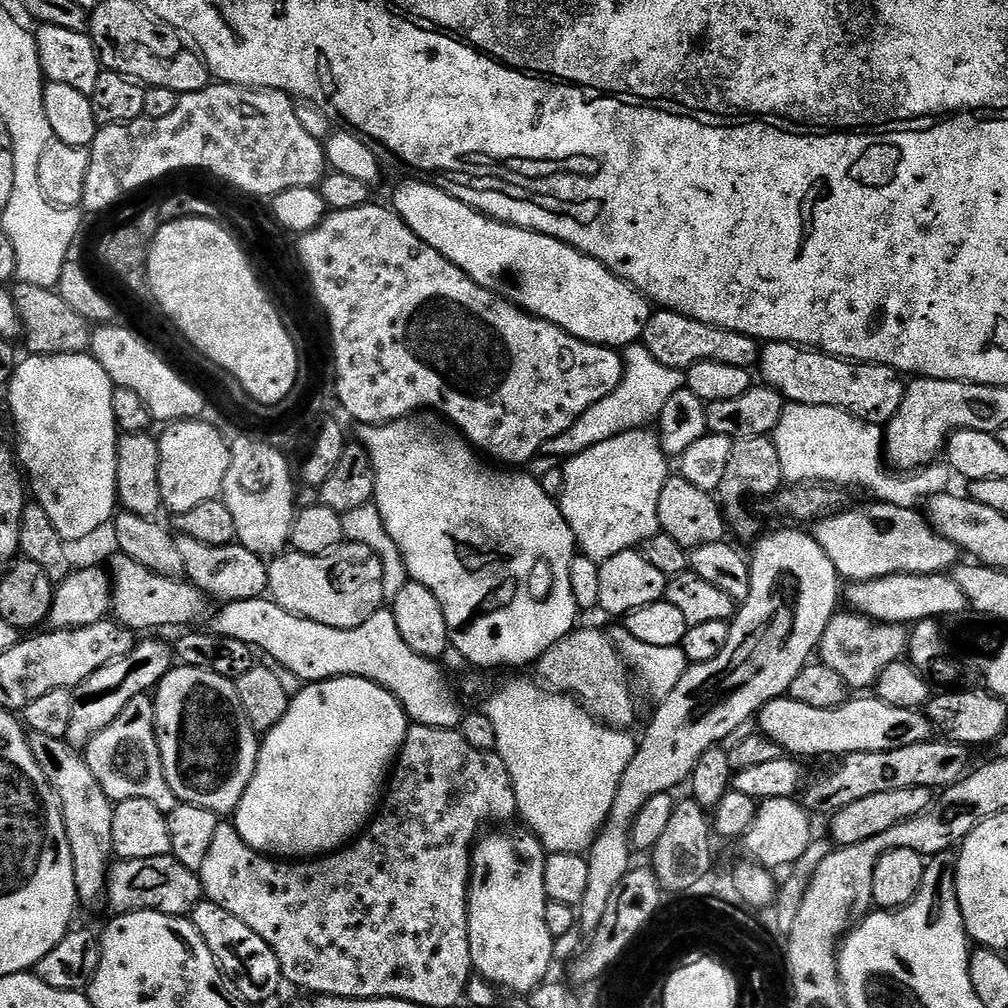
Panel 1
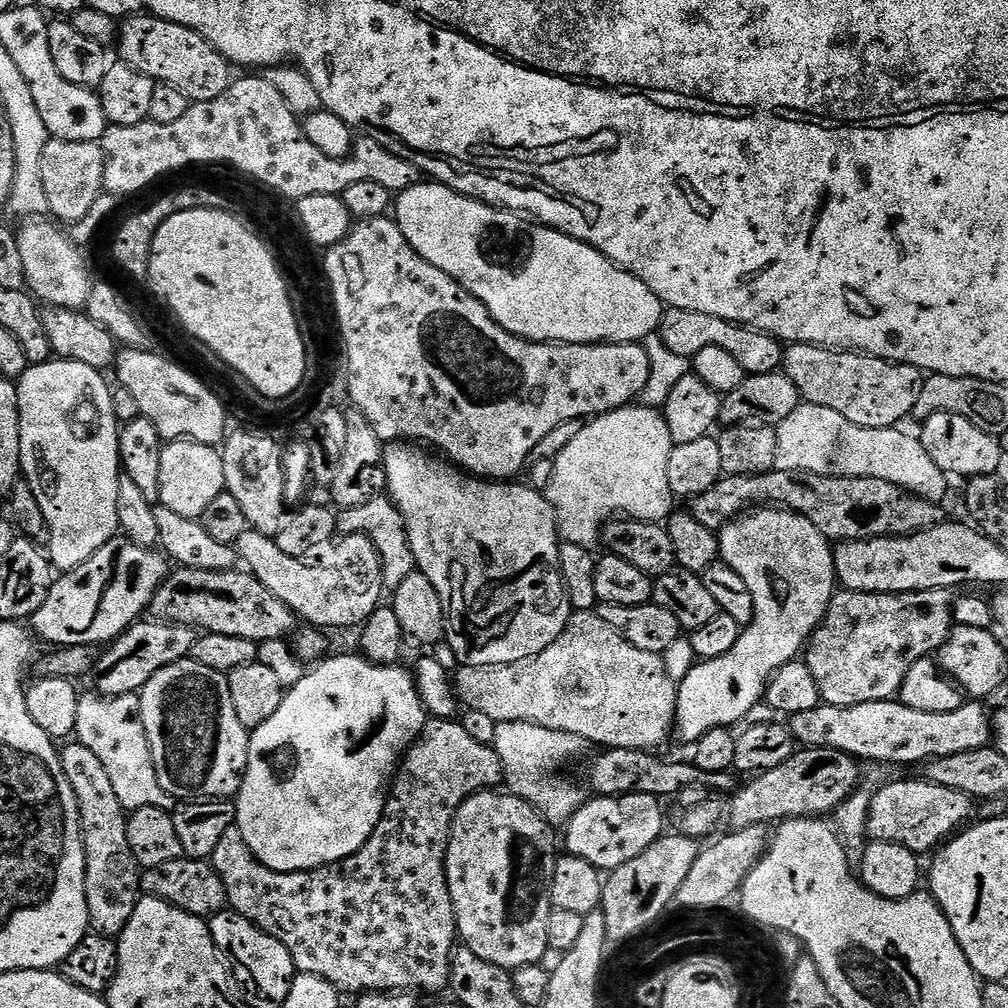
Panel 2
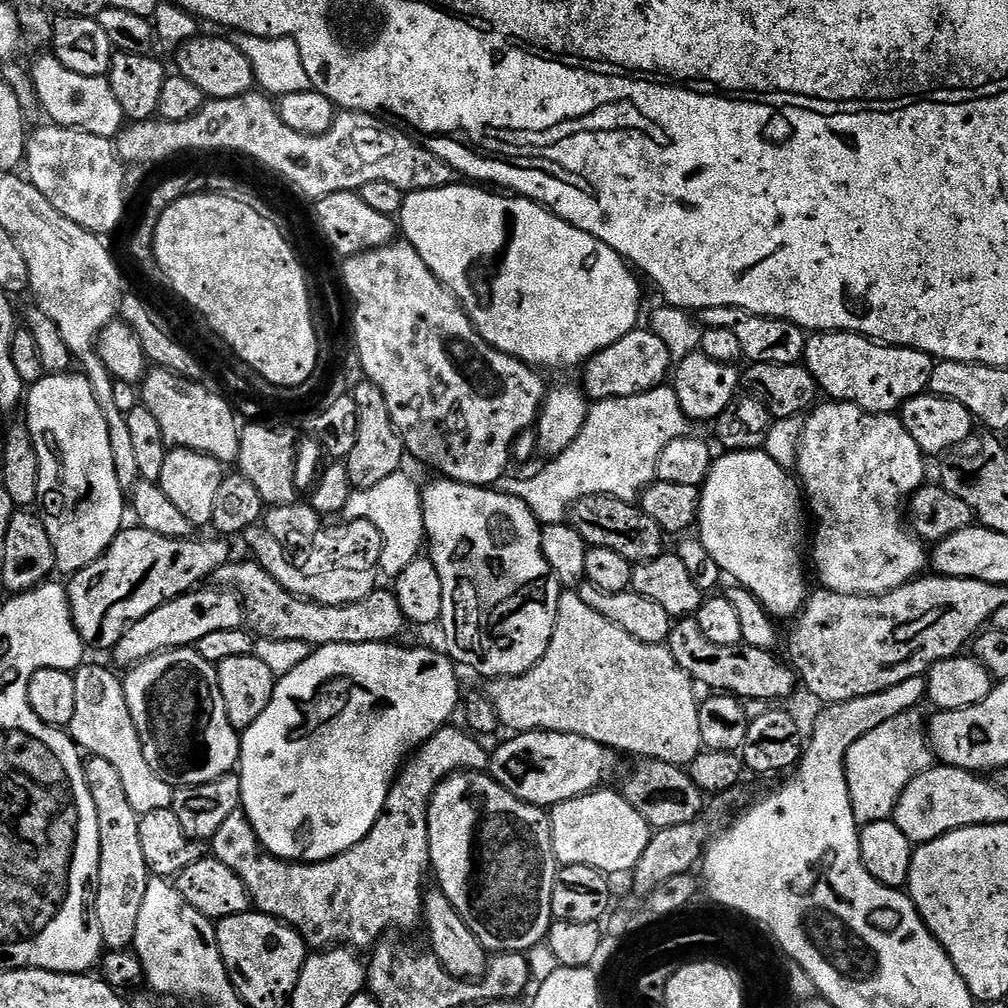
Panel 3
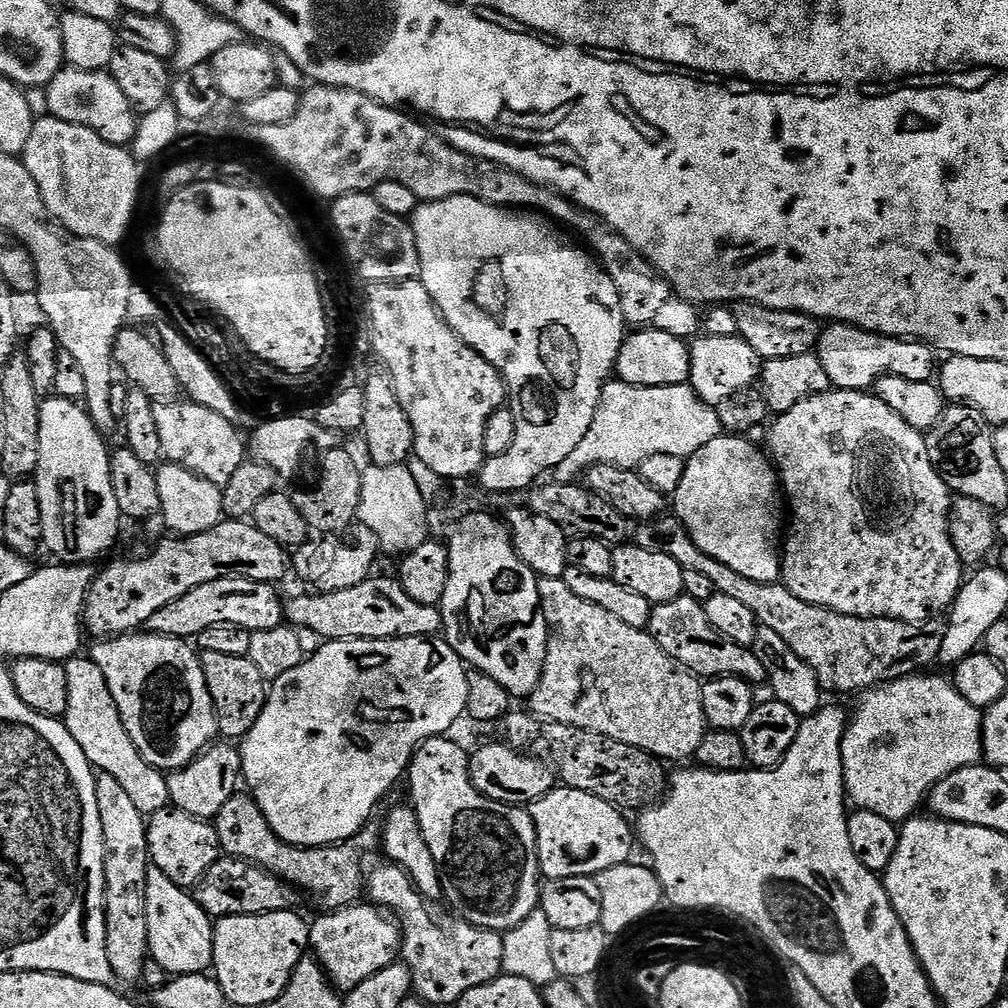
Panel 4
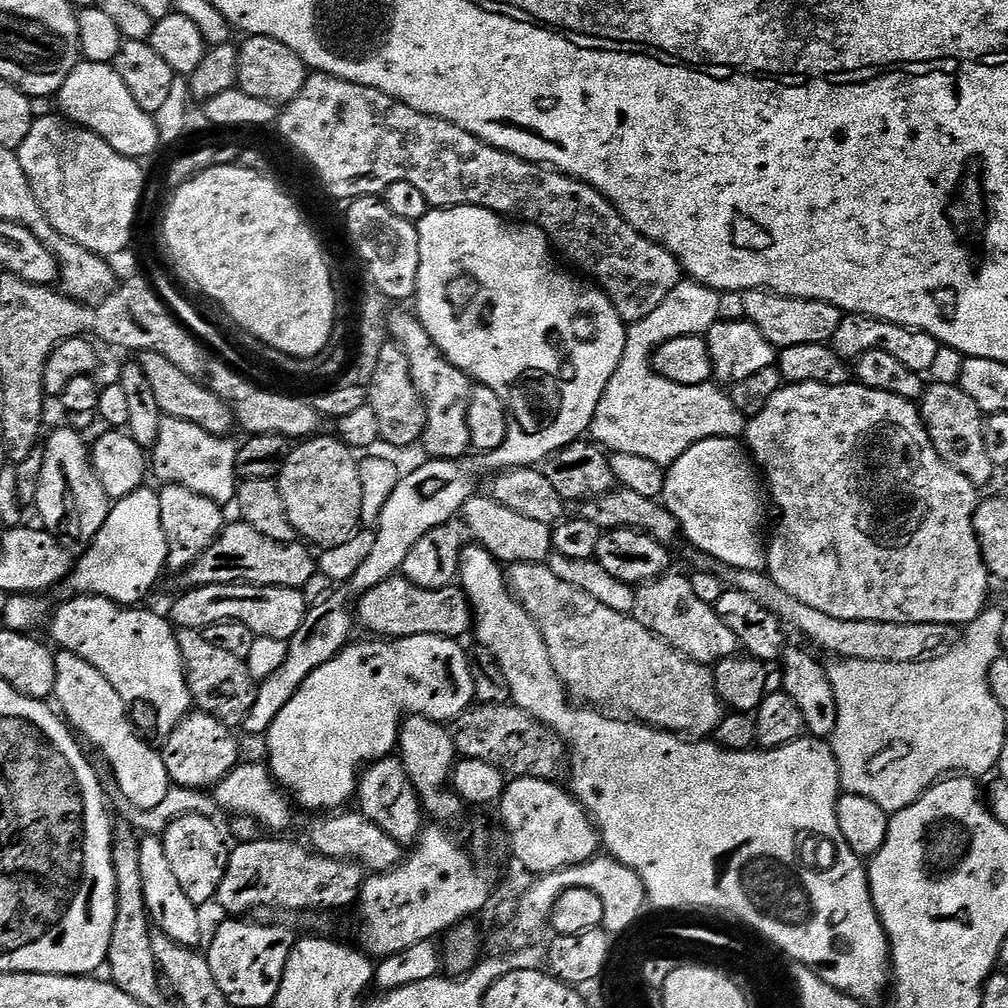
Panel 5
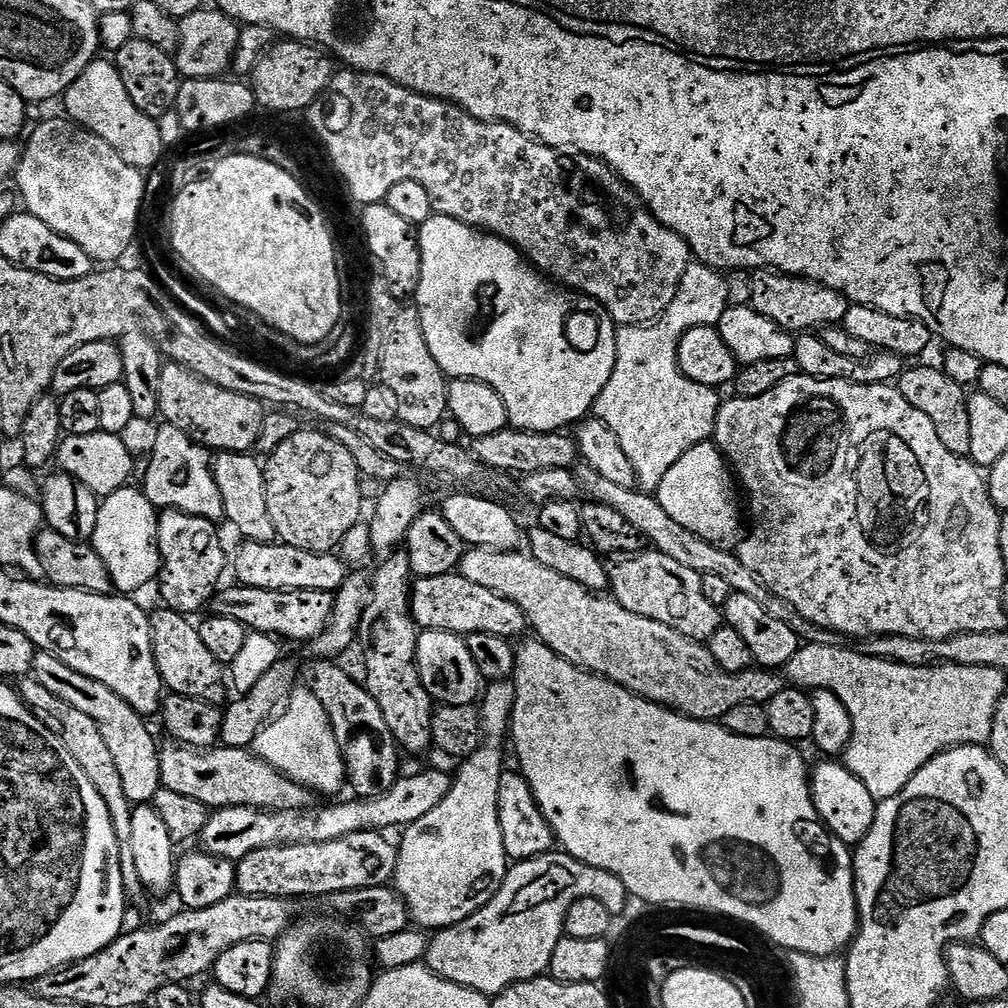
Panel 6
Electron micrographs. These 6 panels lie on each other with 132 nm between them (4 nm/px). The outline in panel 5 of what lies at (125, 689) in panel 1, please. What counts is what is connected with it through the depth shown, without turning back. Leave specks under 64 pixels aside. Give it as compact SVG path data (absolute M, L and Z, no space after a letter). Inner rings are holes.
M211 584L201 588L188 588L172 604L170 620L177 629L195 628L203 630L218 622L242 622L242 626L250 626L256 637L265 636L288 642L306 618L310 604L304 601L305 593L298 588L279 588L278 586L260 586L258 584Z

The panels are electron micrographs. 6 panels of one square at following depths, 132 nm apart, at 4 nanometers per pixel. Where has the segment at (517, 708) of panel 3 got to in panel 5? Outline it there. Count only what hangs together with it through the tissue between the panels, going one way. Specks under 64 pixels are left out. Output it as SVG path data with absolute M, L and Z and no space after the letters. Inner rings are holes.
M547 563L513 564L507 569L506 579L513 596L520 601L530 618L534 618L546 642L550 662L573 701L649 724L652 728L661 728L663 732L683 734L688 738L708 738L713 735L725 717L726 709L720 702L712 677L713 669L709 665L683 656L646 626L639 624L632 615L618 614L618 610L602 606L602 602L590 598L590 594L574 590L574 586L557 578Z

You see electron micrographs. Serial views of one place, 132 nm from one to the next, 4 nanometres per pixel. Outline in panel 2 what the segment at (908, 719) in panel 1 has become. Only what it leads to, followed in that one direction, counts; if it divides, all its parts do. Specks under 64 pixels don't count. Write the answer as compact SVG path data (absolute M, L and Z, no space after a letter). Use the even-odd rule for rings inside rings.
M895 699L879 700L878 702L862 702L853 708L847 708L846 706L830 706L829 704L821 703L819 708L806 710L802 714L791 717L790 727L792 729L792 735L804 746L842 750L846 754L857 757L864 762L867 762L867 760L881 760L884 764L917 764L917 766L920 766L929 760L946 758L946 754L962 754L966 750L978 750L979 748L989 747L990 741L992 740L992 718L989 709L986 710L984 707L985 705L980 702L966 702L958 710L950 710L946 714L925 714L922 710L910 710L910 706L899 703Z

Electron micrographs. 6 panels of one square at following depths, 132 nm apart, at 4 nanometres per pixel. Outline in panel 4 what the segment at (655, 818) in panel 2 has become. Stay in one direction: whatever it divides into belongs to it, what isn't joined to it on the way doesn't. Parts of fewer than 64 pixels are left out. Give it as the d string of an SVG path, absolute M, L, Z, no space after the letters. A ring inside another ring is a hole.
M557 786L546 793L541 800L530 808L532 821L536 827L536 841L540 854L540 871L548 880L558 878L578 878L590 876L595 878L602 870L610 870L619 864L629 863L632 856L632 840L634 844L634 828L628 825L623 811L615 804L606 802L594 794L586 794L586 790L574 790Z

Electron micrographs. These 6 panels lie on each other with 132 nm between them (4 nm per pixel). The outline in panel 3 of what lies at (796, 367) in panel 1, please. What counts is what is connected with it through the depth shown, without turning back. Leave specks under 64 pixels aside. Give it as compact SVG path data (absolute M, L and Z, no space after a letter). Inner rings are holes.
M853 332L811 333L802 363L816 379L817 389L823 395L825 392L829 401L851 404L864 414L892 414L910 398L925 395L937 365L937 361L924 352L877 344Z

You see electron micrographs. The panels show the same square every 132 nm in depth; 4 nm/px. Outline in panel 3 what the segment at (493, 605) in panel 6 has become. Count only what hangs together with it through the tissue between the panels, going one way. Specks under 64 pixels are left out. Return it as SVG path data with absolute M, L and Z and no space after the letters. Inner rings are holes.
M251 558L241 564L229 562L218 569L214 577L219 587L236 593L244 603L244 618L253 637L274 642L306 642L321 644L386 644L397 639L406 621L402 606L398 606L395 591L377 590L353 604L346 606L322 606L318 602L303 600L290 594L262 566Z

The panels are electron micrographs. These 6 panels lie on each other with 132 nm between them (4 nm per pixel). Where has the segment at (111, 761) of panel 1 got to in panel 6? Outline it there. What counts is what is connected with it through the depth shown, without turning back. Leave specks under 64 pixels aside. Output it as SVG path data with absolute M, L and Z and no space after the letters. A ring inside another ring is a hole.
M37 651L32 663L31 675L35 676L46 690L58 694L62 702L70 702L82 714L90 714L94 722L102 730L102 738L106 738L110 751L114 754L114 763L118 766L118 774L122 774L122 787L126 790L126 798L134 806L144 806L161 791L160 787L160 753L158 743L147 728L145 717L138 715L125 700L118 698L114 690L102 686L102 682L94 682L94 678L86 678L70 666L66 666L58 657L51 656L49 652Z

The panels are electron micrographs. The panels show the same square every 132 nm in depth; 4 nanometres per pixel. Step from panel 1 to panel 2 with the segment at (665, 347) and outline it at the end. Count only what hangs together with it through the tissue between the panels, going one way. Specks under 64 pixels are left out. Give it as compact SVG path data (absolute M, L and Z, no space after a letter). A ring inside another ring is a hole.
M668 308L660 320L658 334L674 354L689 358L696 356L698 350L706 350L706 346L719 346L738 358L742 370L749 376L781 371L784 362L785 345L769 332L759 332L757 328L735 324L726 318L714 318L714 314L698 314L698 310Z

